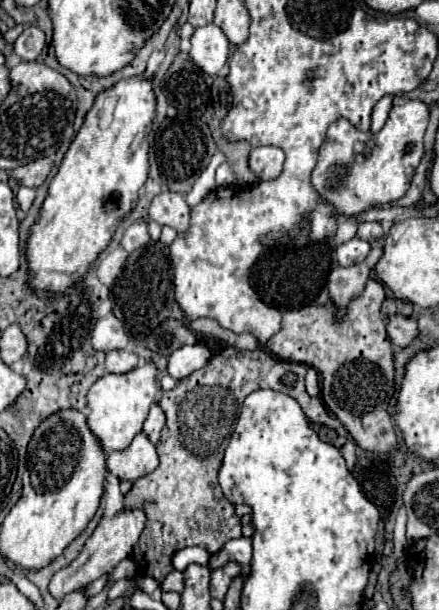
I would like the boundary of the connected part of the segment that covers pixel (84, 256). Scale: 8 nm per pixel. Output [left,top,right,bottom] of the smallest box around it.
[27,75,157,295]

